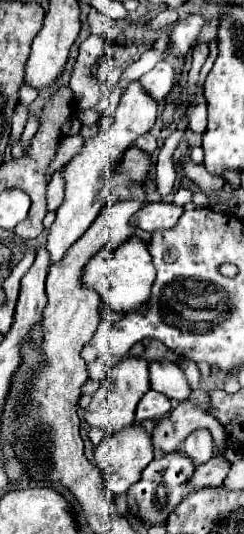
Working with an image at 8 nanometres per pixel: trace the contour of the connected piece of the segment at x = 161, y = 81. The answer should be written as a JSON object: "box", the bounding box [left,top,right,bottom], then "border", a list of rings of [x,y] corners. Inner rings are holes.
{"box":[141,60,173,100],"border":[[[165,60],[159,62],[141,78],[141,84],[151,96],[155,96],[155,100],[163,100],[173,88],[173,66]]]}

